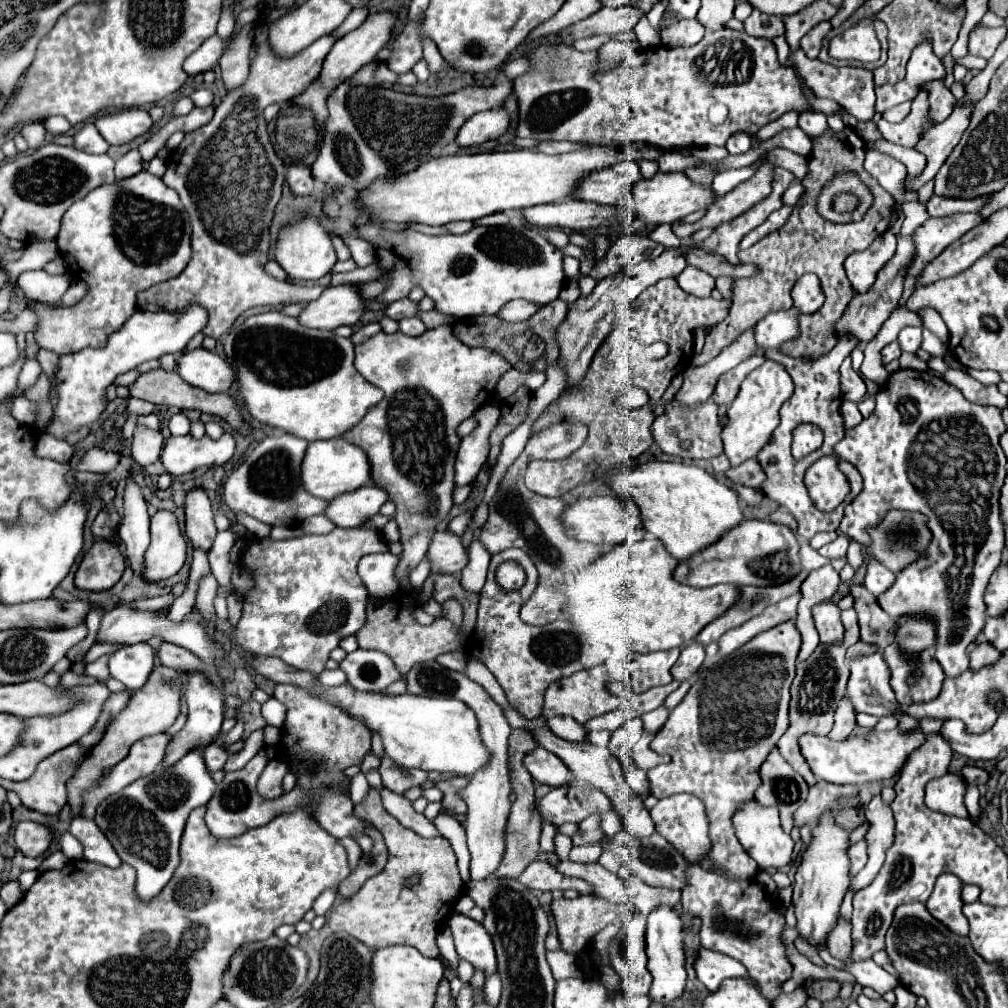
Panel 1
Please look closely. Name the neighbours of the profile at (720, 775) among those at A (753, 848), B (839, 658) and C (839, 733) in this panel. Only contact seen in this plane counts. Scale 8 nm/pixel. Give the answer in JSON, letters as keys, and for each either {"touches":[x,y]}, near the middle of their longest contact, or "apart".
{"A":{"touches":[737,836]},"B":{"touches":[788,703]},"C":"apart"}

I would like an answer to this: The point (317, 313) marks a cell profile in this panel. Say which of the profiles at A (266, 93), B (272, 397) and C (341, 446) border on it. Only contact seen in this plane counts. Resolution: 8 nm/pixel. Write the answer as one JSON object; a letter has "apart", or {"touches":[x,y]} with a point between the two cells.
{"A":{"touches":[317,298]},"B":{"touches":[312,328]},"C":"apart"}

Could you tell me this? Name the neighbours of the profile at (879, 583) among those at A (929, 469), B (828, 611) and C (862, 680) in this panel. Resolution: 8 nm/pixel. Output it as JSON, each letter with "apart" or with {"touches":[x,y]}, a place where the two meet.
{"A":{"touches":[889,586]},"B":"apart","C":"apart"}

